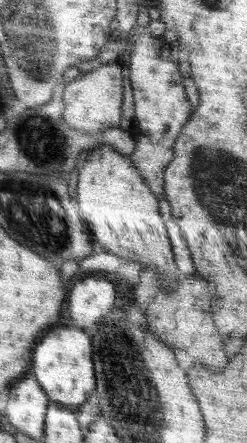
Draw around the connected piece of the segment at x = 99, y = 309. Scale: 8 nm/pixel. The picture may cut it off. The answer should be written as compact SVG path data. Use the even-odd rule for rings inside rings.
M88 275L72 287L72 301L68 297L70 317L78 327L94 327L100 317L110 312L115 297L114 281L103 275Z

